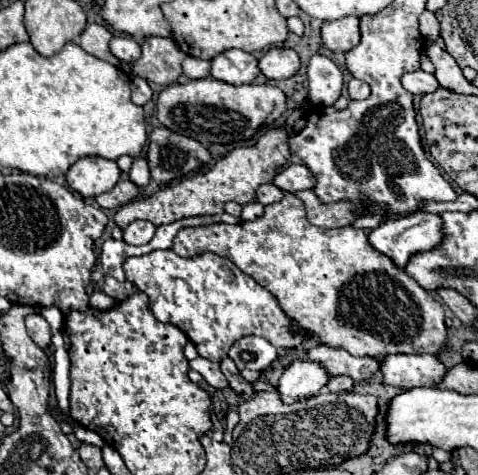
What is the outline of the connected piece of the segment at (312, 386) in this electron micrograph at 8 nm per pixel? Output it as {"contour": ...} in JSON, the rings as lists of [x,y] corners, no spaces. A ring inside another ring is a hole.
{"contour":[[[295,360],[283,372],[277,390],[281,400],[291,404],[319,394],[319,390],[327,384],[329,378],[331,378],[329,372],[319,362]]]}

